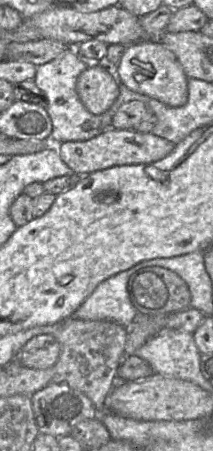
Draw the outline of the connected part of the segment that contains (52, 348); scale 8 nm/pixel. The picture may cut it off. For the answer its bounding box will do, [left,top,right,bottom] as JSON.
[16,334,61,369]

